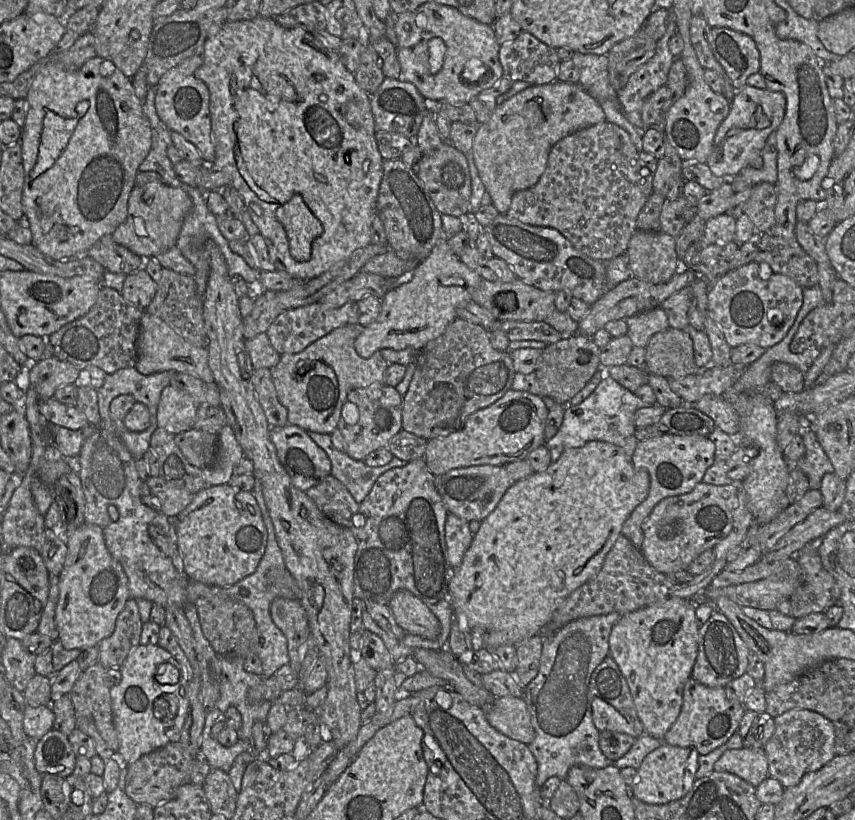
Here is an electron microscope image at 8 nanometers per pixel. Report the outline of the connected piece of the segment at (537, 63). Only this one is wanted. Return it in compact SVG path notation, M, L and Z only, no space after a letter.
M521 30L511 42L501 44L499 59L505 77L513 82L525 81L531 85L554 82L558 77L560 60L557 49Z

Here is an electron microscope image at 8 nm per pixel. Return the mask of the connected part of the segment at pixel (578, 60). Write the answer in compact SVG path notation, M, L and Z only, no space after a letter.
M574 52L572 61L580 72L578 84L600 104L605 113L606 122L626 130L637 151L642 151L644 130L639 130L631 124L621 109L617 92L609 82L607 55Z

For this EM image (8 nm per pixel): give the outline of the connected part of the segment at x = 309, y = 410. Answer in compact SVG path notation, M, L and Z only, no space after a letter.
M359 323L347 324L334 329L299 353L281 355L280 362L270 370L278 399L288 411L289 424L304 431L331 434L338 426L349 391L383 382L390 363L381 352L376 351L365 359L355 350L355 339L363 330Z

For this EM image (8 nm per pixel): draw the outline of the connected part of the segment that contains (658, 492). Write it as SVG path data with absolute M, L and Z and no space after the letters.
M665 434L660 437L639 441L631 457L636 469L644 469L650 477L647 498L639 504L624 522L621 534L640 550L644 535L642 526L655 506L663 499L691 492L703 481L703 476L715 461L715 444L703 436L678 436Z

